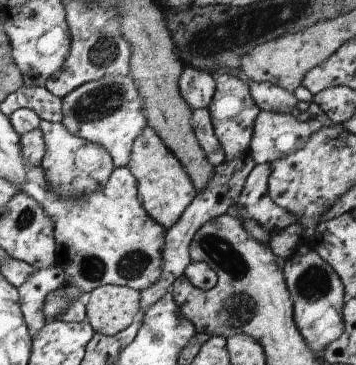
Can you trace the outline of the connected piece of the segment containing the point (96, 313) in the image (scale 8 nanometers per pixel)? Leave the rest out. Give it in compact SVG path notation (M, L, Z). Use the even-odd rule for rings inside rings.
M107 284L85 297L86 321L95 333L114 336L129 327L138 315L140 292Z

